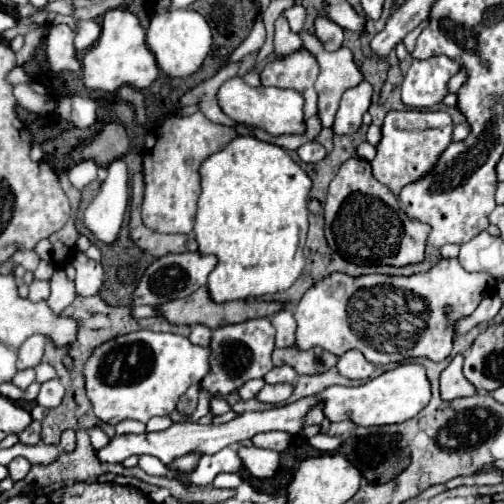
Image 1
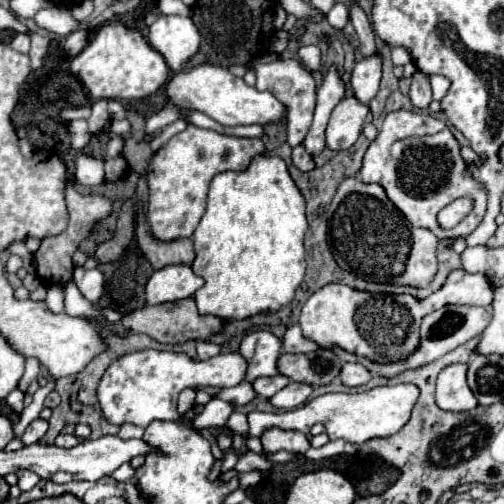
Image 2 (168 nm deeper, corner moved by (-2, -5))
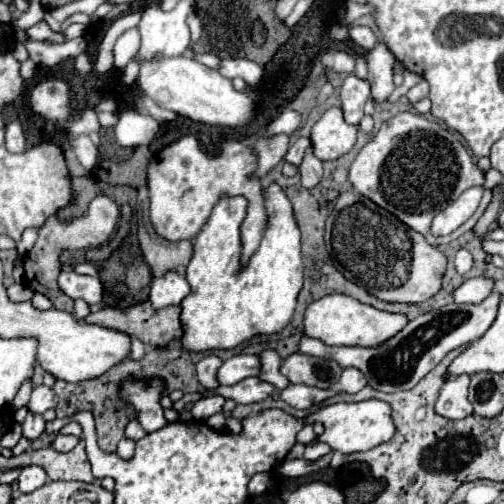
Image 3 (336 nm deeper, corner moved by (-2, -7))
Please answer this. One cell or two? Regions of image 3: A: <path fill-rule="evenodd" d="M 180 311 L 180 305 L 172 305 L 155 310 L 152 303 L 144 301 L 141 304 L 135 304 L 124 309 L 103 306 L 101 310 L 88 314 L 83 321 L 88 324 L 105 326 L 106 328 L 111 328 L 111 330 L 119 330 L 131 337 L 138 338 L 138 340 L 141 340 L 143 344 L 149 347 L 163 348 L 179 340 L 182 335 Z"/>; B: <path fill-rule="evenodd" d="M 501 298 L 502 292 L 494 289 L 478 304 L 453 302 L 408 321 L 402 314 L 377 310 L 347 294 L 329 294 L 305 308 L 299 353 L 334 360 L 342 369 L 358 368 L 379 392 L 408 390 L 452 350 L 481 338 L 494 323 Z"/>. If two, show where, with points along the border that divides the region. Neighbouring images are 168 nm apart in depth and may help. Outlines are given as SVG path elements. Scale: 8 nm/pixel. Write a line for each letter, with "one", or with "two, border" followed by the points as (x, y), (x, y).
A: one
B: two, border (408, 323), (390, 338), (374, 346), (328, 345), (316, 337), (303, 335)

